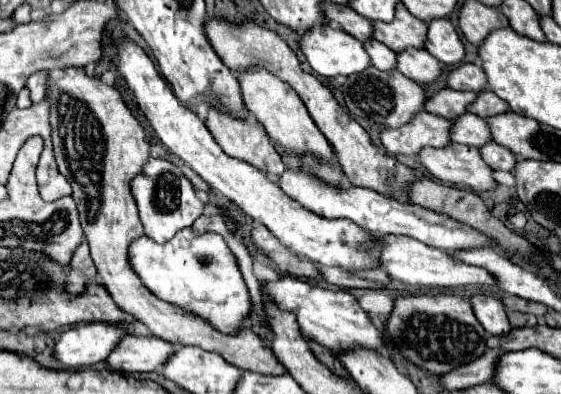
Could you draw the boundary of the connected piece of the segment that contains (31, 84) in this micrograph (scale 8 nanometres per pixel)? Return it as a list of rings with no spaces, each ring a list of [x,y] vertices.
[[[39,71],[35,75],[29,77],[27,81],[27,89],[29,89],[29,97],[33,103],[41,103],[43,97],[45,97],[45,81],[47,81],[47,73],[45,71]]]

